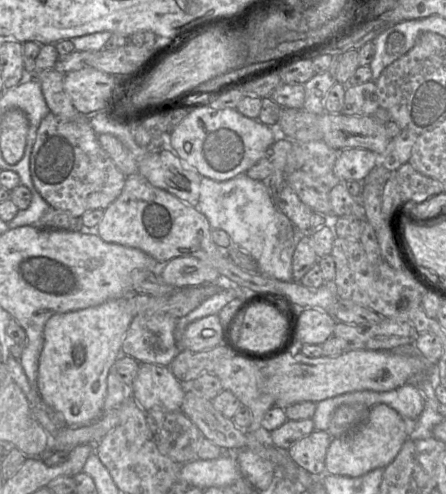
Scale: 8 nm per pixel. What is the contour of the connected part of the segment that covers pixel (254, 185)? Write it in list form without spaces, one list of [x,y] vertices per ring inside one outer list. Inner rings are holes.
[[[246,174],[226,181],[201,177],[197,208],[207,218],[212,229],[225,231],[230,236],[233,245],[245,250],[254,258],[259,273],[280,281],[292,281],[292,257],[302,233],[277,209],[268,188],[262,181],[249,178]]]

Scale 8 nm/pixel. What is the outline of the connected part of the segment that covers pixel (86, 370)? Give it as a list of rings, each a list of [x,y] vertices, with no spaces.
[[[128,297],[108,300],[100,305],[51,316],[45,323],[44,344],[39,358],[37,390],[45,404],[61,413],[67,426],[87,426],[103,414],[107,377],[122,353],[124,336],[133,320]]]

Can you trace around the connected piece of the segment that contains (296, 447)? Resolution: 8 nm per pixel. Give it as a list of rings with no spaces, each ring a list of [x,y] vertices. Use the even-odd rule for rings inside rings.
[[[314,430],[296,441],[287,451],[289,458],[313,477],[321,477],[325,471],[325,455],[331,442],[326,431]]]

